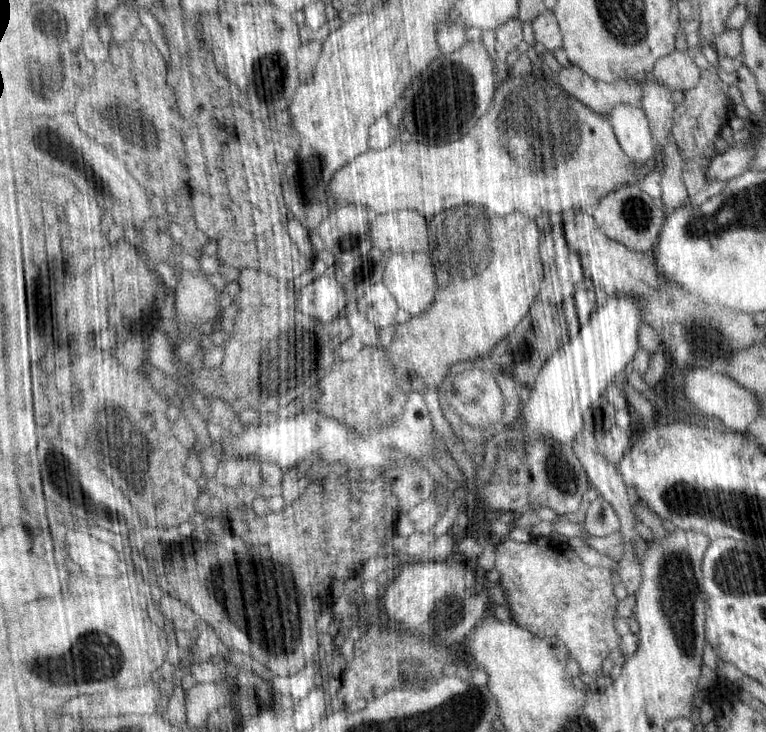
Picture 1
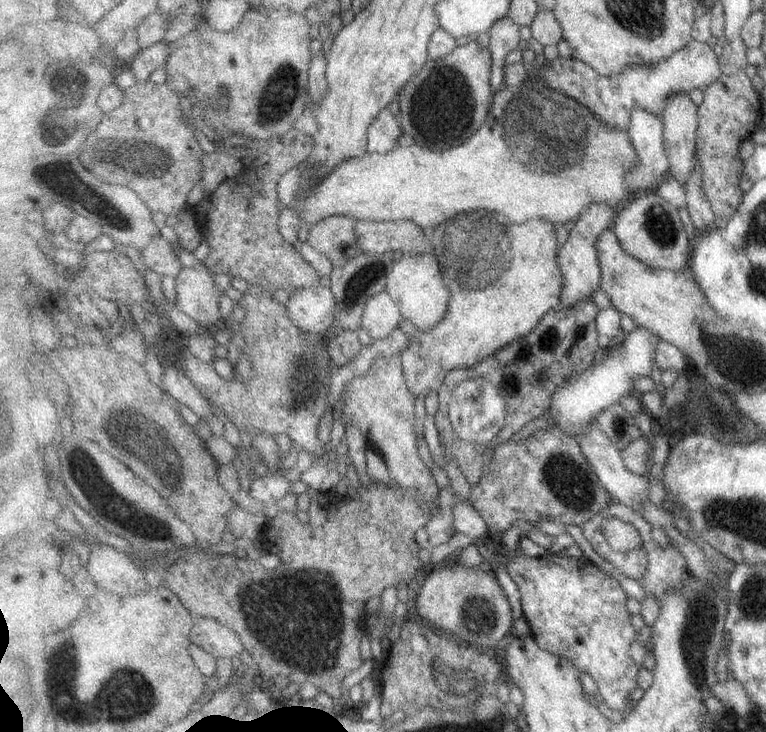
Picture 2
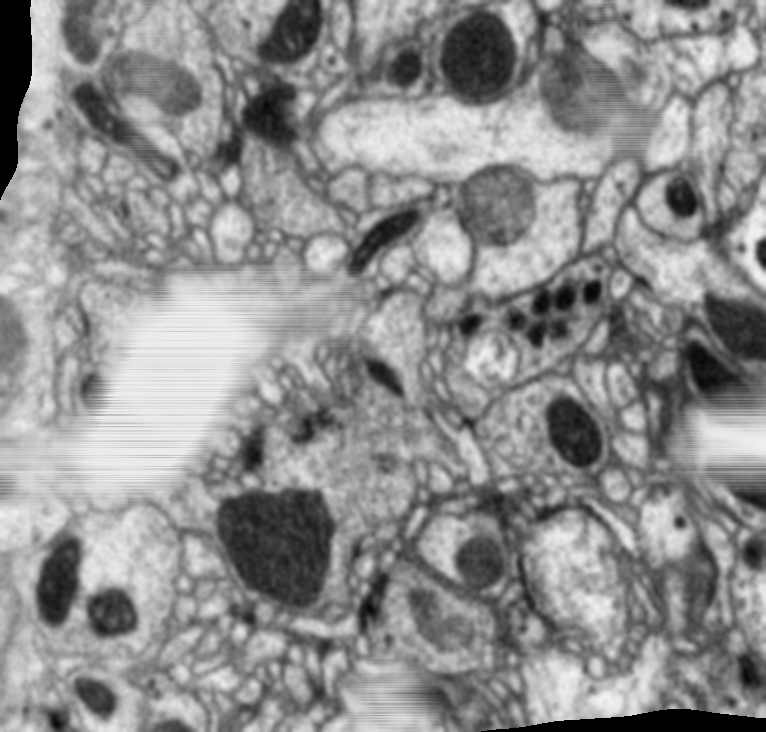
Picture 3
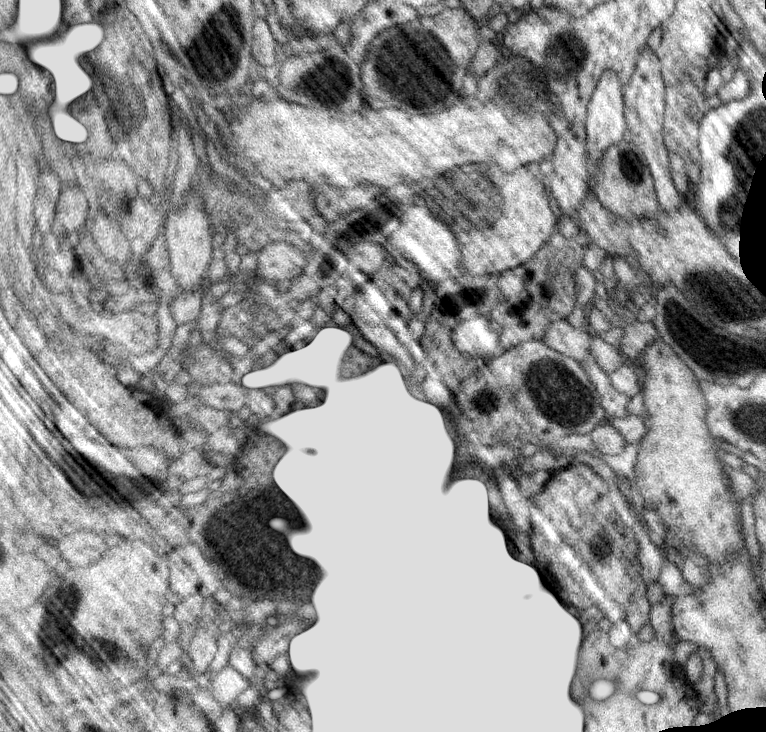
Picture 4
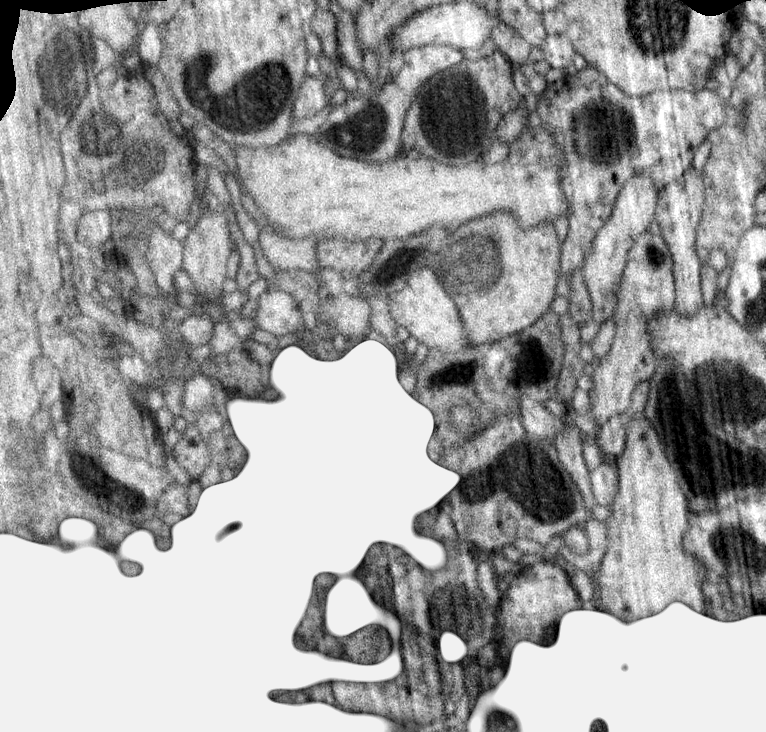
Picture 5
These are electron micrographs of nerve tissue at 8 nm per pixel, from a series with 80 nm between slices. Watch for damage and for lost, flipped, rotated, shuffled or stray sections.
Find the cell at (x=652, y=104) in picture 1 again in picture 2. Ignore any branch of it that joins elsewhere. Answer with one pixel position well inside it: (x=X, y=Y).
(x=681, y=115)

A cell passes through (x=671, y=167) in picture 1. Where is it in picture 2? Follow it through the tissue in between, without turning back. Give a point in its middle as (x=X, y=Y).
(x=698, y=206)

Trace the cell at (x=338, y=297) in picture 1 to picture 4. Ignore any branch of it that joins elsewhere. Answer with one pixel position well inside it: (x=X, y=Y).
(x=281, y=262)

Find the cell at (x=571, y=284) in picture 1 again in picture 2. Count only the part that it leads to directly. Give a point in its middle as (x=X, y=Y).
(x=580, y=259)

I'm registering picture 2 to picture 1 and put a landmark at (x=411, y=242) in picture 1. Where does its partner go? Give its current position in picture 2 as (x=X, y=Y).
(x=413, y=248)

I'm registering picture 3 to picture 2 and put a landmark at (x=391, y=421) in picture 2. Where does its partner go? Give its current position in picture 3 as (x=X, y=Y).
(x=396, y=357)

